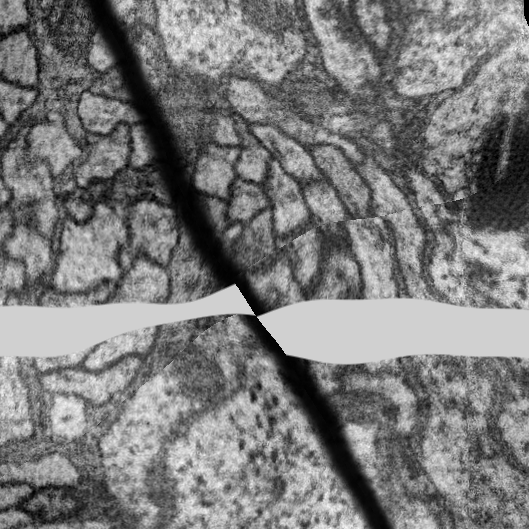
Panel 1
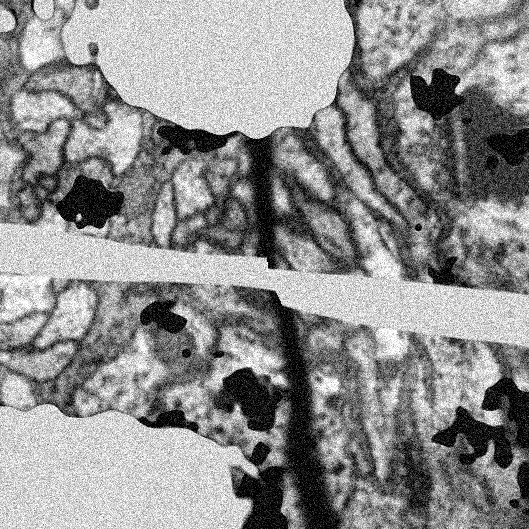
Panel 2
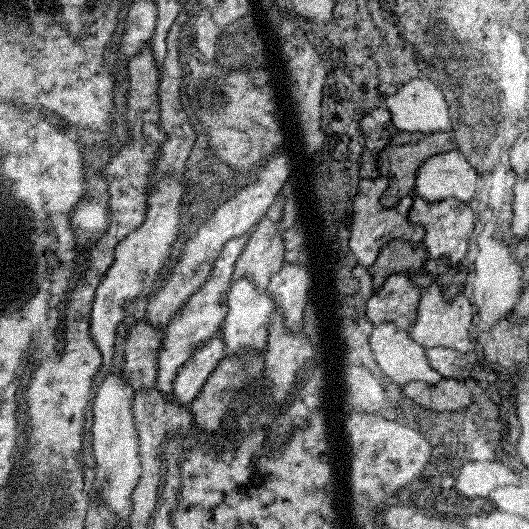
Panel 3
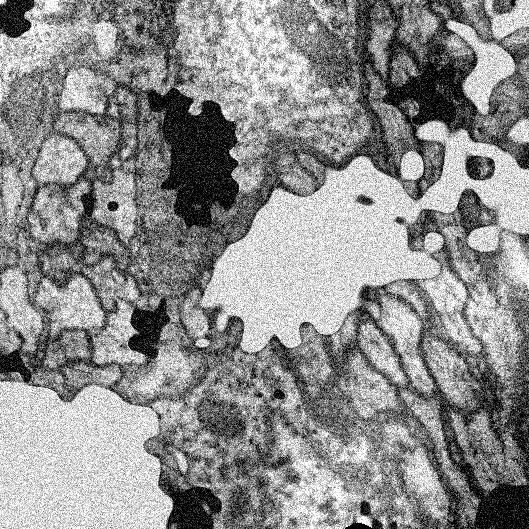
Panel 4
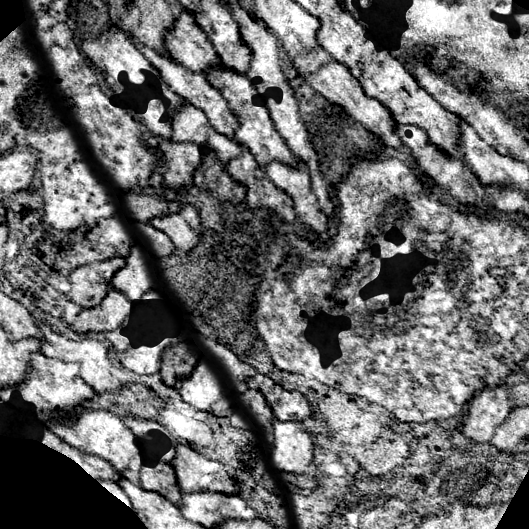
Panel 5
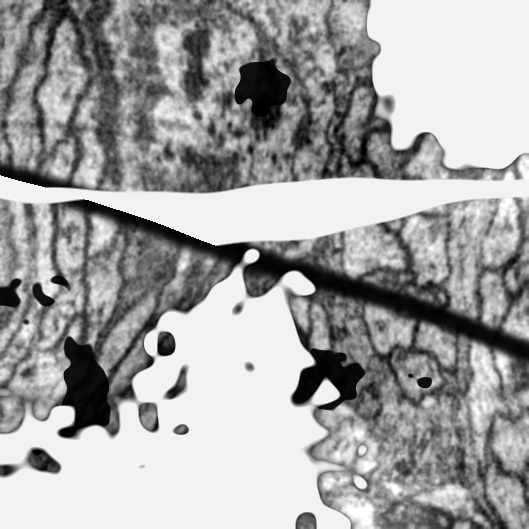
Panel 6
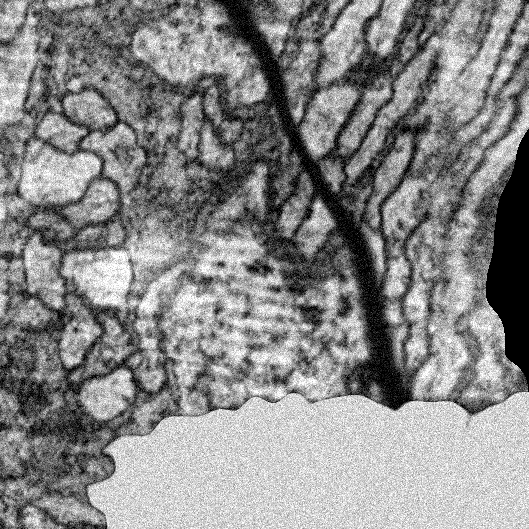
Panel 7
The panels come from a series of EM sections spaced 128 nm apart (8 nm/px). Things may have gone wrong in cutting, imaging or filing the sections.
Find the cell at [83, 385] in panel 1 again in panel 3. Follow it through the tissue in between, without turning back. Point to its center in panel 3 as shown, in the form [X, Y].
[454, 394]

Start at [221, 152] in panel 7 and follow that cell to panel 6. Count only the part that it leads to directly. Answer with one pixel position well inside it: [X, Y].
[296, 306]

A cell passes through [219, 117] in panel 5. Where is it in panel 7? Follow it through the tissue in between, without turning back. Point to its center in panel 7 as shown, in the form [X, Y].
[342, 46]

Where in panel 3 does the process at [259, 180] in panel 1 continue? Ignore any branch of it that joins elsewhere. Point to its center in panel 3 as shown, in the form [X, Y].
[262, 259]

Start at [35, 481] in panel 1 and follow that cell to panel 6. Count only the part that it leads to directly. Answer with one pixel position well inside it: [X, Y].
[452, 498]

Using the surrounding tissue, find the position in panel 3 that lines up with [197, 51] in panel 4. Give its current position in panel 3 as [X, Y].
[303, 89]

